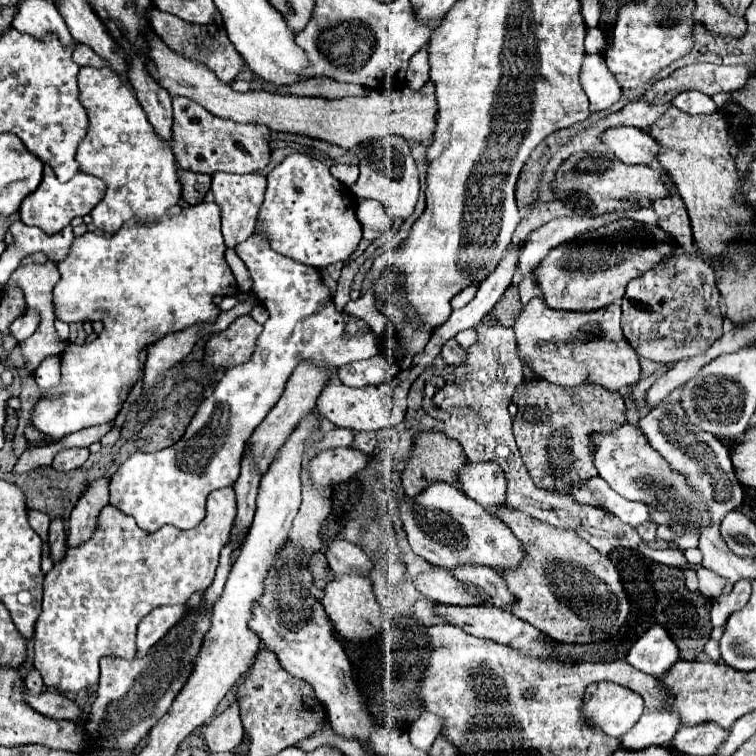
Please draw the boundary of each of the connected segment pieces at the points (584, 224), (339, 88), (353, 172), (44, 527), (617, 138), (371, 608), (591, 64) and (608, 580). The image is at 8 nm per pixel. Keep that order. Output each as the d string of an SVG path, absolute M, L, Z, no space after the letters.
M610 213L606 217L560 217L532 231L518 257L512 285L520 283L528 273L534 273L534 269L542 263L550 249L572 241L574 237L580 237L588 231L594 231L602 225L608 225L614 219L632 219L632 213Z
M314 77L314 79L308 79L304 83L298 83L298 85L292 85L292 87L280 87L278 93L340 99L340 97L348 97L348 95L366 97L370 93L370 89L366 89L362 85L352 85L352 83L338 83L338 81L326 79L326 77Z
M332 165L330 167L330 173L342 181L346 187L354 185L356 179L358 179L358 165Z
M30 511L30 525L32 529L40 535L40 539L46 543L48 541L48 527L50 527L50 517L40 513L40 511Z
M616 127L602 135L608 149L628 165L650 165L660 153L654 137L636 127Z
M348 573L348 575L336 577L336 581L328 583L326 591L324 591L322 605L324 605L326 613L328 613L328 617L332 619L336 631L340 633L340 637L344 637L348 641L354 641L354 643L368 641L368 639L380 635L382 633L382 625L388 619L382 613L382 609L380 609L380 605L376 601L376 595L374 595L370 579L362 577L360 573Z
M586 55L582 69L582 87L590 99L590 113L604 111L612 107L622 97L622 89L606 67L602 55Z
M510 507L498 509L498 517L530 553L518 573L502 573L508 589L518 597L514 609L510 609L516 617L530 621L560 643L600 643L620 633L632 613L632 601L622 587L618 569L608 557L600 555L576 533L554 529Z

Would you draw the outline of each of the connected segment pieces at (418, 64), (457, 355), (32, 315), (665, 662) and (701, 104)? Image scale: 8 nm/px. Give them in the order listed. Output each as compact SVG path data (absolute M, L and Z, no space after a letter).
M420 49L412 59L410 59L410 67L408 67L408 73L406 73L406 85L410 89L420 89L424 87L430 77L430 65L428 65L428 51L426 49Z
M450 339L450 341L442 347L440 355L444 357L444 361L446 361L448 365L460 365L460 363L464 361L464 349L456 343L456 339Z
M28 309L28 313L20 315L12 325L10 325L10 335L14 335L18 339L18 343L22 343L24 339L28 339L40 325L40 315L34 309Z
M654 625L630 647L626 661L642 673L660 677L678 661L678 647L662 625Z
M688 91L688 93L680 93L674 101L672 101L674 107L682 109L684 113L712 113L716 109L716 103L704 95L704 93L698 93L698 91Z

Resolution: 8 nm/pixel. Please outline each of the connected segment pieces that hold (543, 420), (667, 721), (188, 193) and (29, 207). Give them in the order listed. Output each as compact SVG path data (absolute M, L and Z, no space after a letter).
M536 381L536 383L522 383L512 401L518 405L518 413L514 417L514 437L518 443L518 449L522 453L522 461L534 479L534 483L548 491L558 493L570 493L574 483L582 483L590 477L596 477L598 471L594 467L592 455L594 455L594 443L590 439L592 433L612 433L620 425L626 425L626 405L620 393L606 393L606 389L598 389L594 385L582 385L582 389L562 389L558 385L550 385L548 381Z
M648 711L638 723L620 737L620 749L642 751L652 745L668 745L670 737L678 731L678 719L674 713L666 711Z
M178 167L178 181L180 181L180 185L182 185L182 199L184 199L188 205L202 203L206 191L210 189L210 175L184 171L184 169L180 169L180 167Z
M44 165L44 179L38 185L36 191L32 191L20 205L20 219L26 225L34 225L38 229L42 229L46 235L56 235L60 233L66 225L70 225L70 221L74 217L84 217L88 215L98 201L102 201L106 193L106 183L94 175L82 173L78 171L68 183L60 183L52 171L50 165Z

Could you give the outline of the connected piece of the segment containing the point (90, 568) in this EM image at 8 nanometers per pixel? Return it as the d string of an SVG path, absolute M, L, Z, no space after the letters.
M232 487L210 493L206 519L190 529L174 529L172 525L162 527L158 533L142 531L132 517L126 517L114 507L102 509L98 515L98 529L90 541L80 547L68 549L64 561L56 563L44 577L44 603L36 623L34 635L34 667L40 671L44 685L56 687L58 691L78 693L92 689L98 683L98 663L102 657L136 657L136 627L152 609L164 605L182 605L194 593L204 593L218 567L220 551L228 543L230 529L236 517L236 497Z

